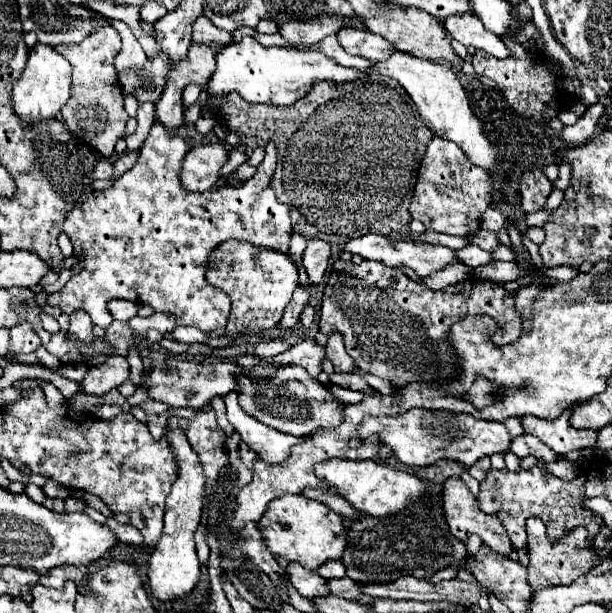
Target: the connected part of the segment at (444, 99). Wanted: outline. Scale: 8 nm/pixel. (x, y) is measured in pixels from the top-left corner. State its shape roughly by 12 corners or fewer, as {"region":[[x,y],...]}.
{"region":[[392,50],[394,78],[434,136],[484,170],[498,150],[450,66]]}

